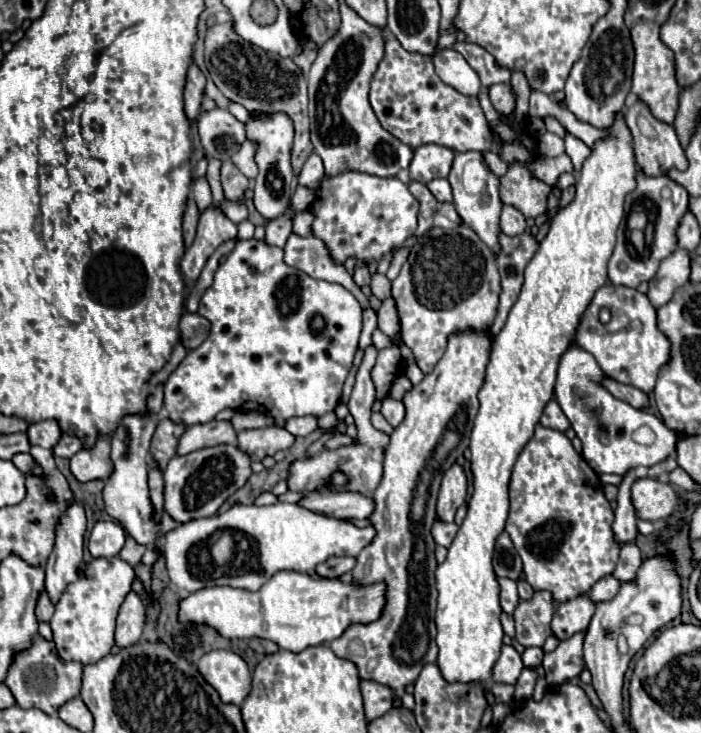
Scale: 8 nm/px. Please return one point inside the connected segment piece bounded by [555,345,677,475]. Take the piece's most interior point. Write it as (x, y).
(605, 425)

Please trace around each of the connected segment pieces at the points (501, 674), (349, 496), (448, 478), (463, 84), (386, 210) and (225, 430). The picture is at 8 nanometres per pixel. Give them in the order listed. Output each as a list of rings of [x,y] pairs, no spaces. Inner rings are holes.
[[[503,645],[501,647],[501,655],[493,665],[491,671],[491,679],[495,683],[507,683],[507,685],[515,685],[519,675],[521,675],[523,663],[521,663],[521,655],[511,647],[511,645]]]
[[[313,491],[305,493],[297,505],[327,517],[339,519],[365,519],[371,515],[371,497],[355,493],[331,493],[331,491]]]
[[[455,463],[447,475],[443,475],[439,499],[437,499],[437,519],[439,521],[453,521],[457,507],[465,505],[467,501],[467,477],[463,469]]]
[[[455,49],[439,51],[433,55],[433,63],[443,83],[447,83],[463,95],[479,95],[481,81],[461,53],[457,53]]]
[[[343,171],[335,177],[323,175],[313,193],[315,201],[309,205],[309,211],[315,217],[311,233],[325,243],[331,259],[339,265],[343,265],[349,257],[355,257],[357,265],[367,261],[379,263],[385,253],[399,249],[417,229],[419,201],[397,177]]]
[[[209,421],[203,425],[187,427],[187,431],[179,439],[177,455],[187,455],[201,447],[213,447],[219,443],[237,443],[237,431],[231,421]]]

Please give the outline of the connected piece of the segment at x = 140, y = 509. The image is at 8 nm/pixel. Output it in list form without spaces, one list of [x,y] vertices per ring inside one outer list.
[[[163,385],[155,387],[155,391],[147,399],[147,415],[127,415],[111,439],[111,459],[115,463],[113,475],[107,479],[103,489],[105,511],[117,519],[123,529],[141,545],[155,543],[155,539],[163,537],[167,531],[175,529],[179,523],[169,515],[163,513],[159,527],[151,523],[151,501],[149,501],[149,487],[147,487],[147,461],[149,461],[149,443],[153,431],[157,427],[157,413],[163,405]]]

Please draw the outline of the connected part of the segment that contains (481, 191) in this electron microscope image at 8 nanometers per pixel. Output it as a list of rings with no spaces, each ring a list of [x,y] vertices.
[[[465,151],[465,153],[455,153],[455,161],[453,161],[453,169],[451,169],[451,175],[449,175],[449,183],[451,183],[451,189],[453,189],[453,203],[455,203],[455,209],[459,213],[459,217],[463,219],[465,225],[469,225],[479,237],[483,243],[489,245],[489,249],[497,255],[501,251],[501,245],[499,245],[499,233],[501,233],[501,227],[499,227],[499,215],[501,215],[501,207],[503,203],[499,203],[499,179],[487,169],[487,175],[483,177],[481,185],[477,189],[469,189],[471,185],[467,185],[467,163],[485,163],[483,161],[483,155],[481,153],[475,153],[475,151]]]

